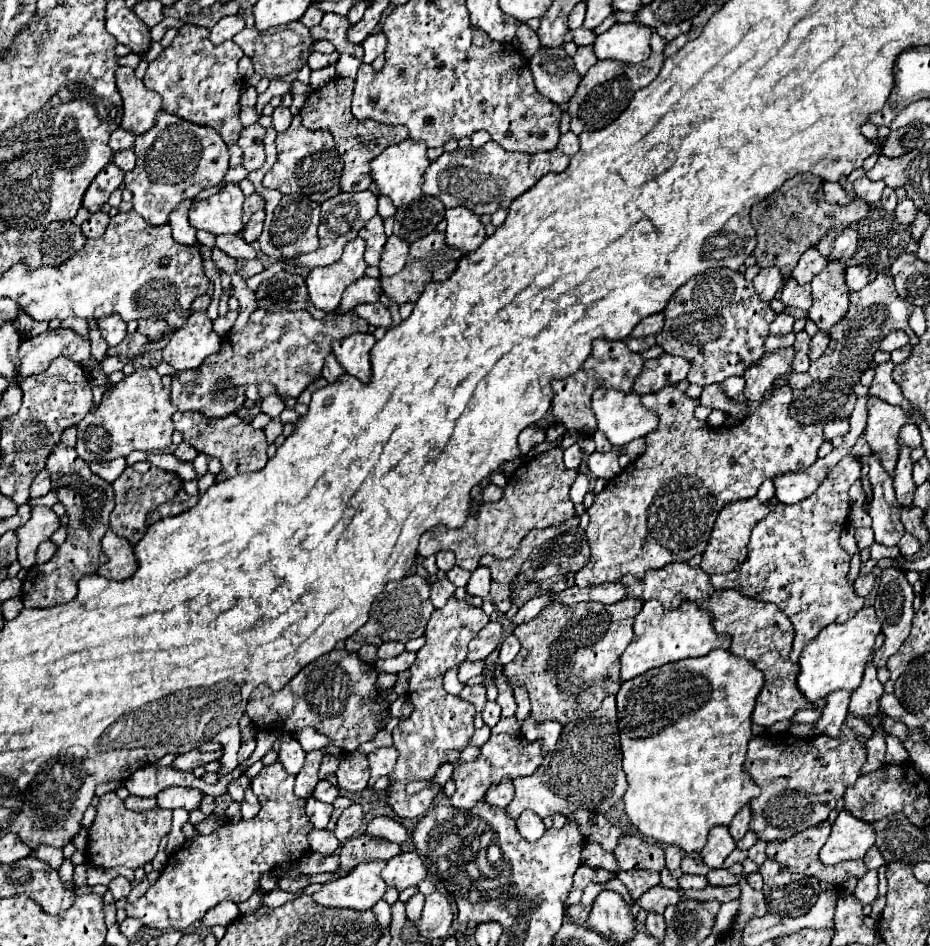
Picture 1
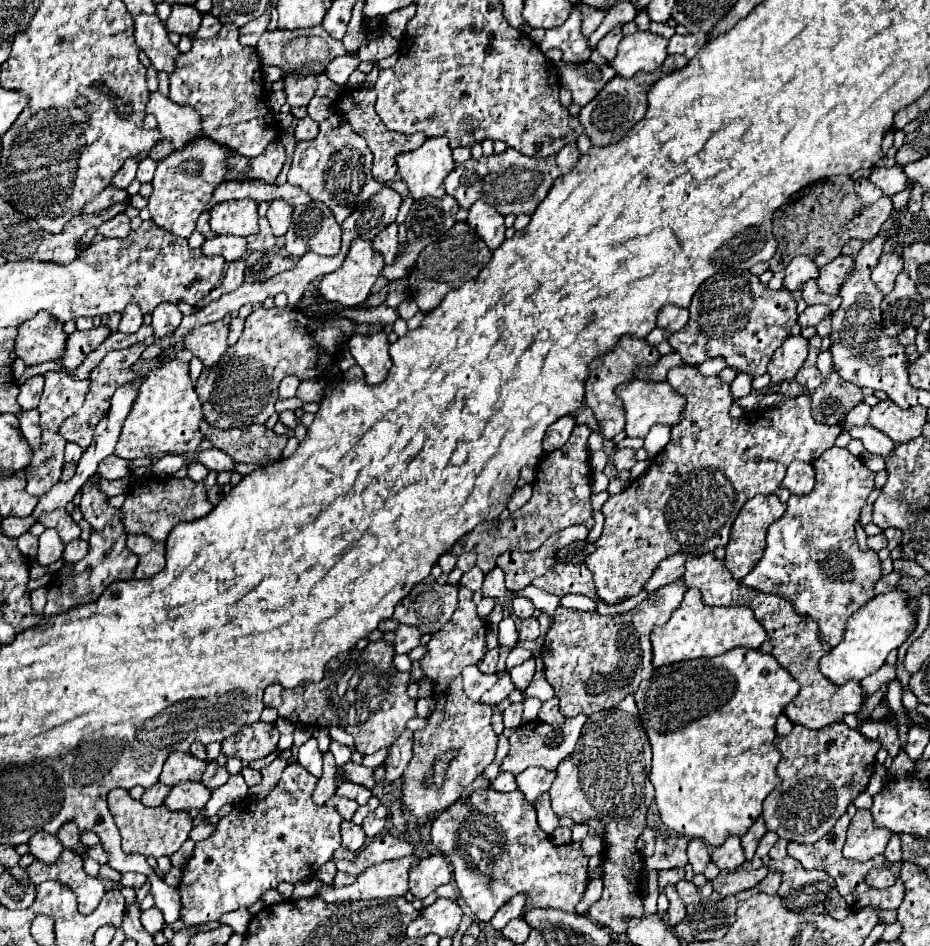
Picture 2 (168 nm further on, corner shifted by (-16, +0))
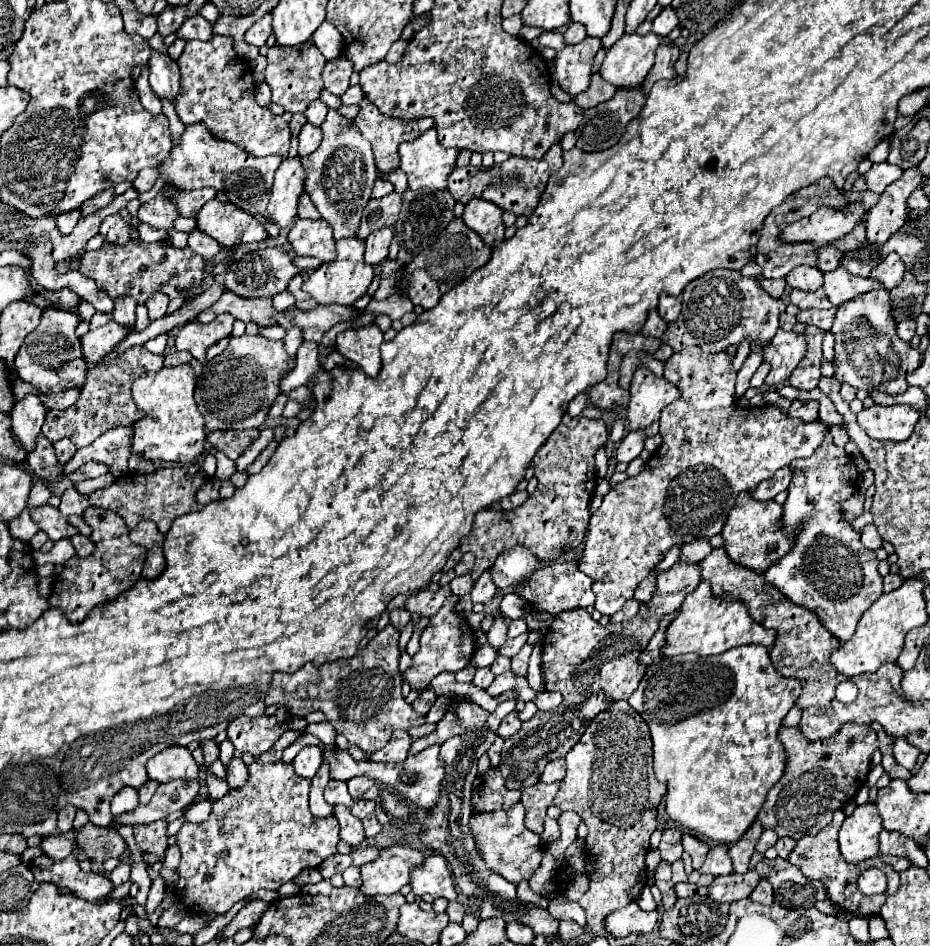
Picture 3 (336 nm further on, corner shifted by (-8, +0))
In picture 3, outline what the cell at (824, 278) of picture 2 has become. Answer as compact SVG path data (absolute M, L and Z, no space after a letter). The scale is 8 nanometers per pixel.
M836 268L832 272L824 274L824 290L828 300L834 306L840 306L860 294L866 294L870 290L878 290L884 288L878 280L872 278L860 278L860 276L852 276L846 268Z

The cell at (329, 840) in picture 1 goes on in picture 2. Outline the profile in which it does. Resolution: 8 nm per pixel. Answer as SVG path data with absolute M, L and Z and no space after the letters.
M346 820L342 822L342 846L344 848L348 848L350 852L356 852L356 850L362 848L364 840L366 840L366 836L364 836L360 826L346 822Z

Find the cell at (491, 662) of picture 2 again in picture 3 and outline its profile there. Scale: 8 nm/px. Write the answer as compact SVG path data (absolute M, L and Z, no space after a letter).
M476 668L476 676L474 676L474 684L482 690L486 690L490 684L494 682L494 674L490 672L490 668Z

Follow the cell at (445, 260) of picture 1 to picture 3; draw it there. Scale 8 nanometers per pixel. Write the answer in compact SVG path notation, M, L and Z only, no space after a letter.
M454 218L452 224L448 224L448 228L444 230L444 236L440 236L440 240L432 246L432 250L416 256L412 262L404 266L400 288L412 300L412 304L430 310L440 302L440 298L448 290L464 282L474 270L484 266L490 260L490 256L492 248L486 246L484 240L474 230L470 230L462 218Z

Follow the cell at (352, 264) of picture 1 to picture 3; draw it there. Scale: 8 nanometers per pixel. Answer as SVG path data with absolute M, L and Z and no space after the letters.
M348 238L336 242L336 258L332 262L322 264L318 270L314 270L306 280L302 290L308 292L318 304L344 304L352 306L360 296L366 294L370 282L374 278L372 266L364 262L364 240L360 238Z

